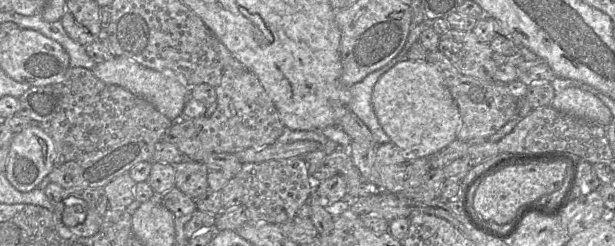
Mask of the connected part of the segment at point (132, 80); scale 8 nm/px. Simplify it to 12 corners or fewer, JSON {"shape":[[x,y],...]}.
{"shape":[[114,56],[91,71],[104,83],[147,100],[179,120],[191,87],[159,72]]}

